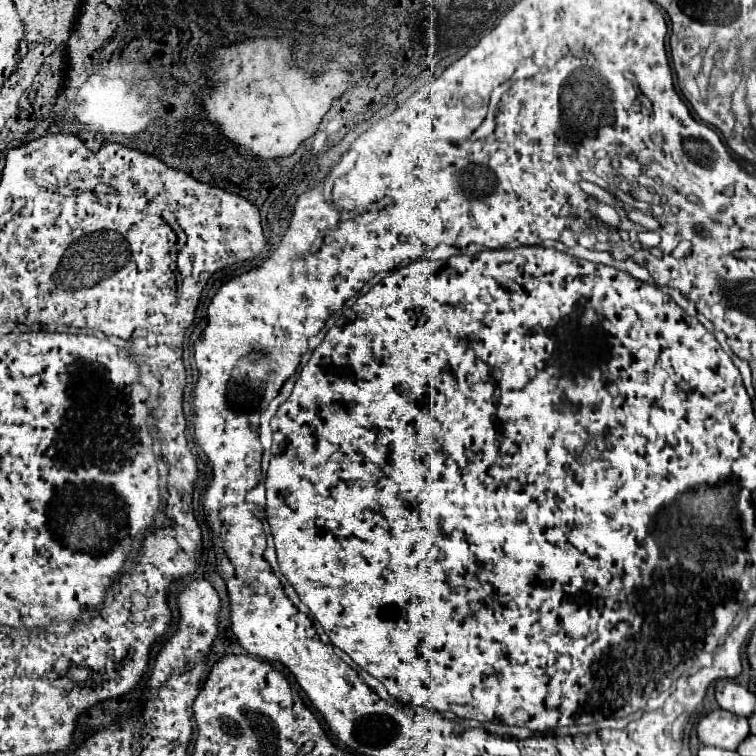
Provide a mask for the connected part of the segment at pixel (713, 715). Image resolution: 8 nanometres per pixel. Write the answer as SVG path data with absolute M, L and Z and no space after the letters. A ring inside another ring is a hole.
M711 711L697 725L697 735L703 745L735 751L749 735L749 723L731 711Z

